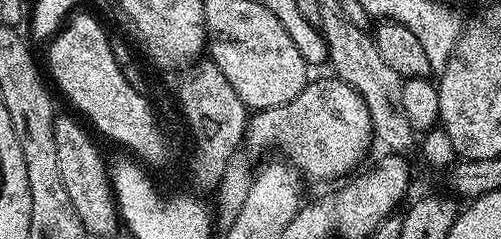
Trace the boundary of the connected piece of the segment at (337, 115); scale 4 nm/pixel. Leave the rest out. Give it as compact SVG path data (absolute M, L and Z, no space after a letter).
M313 78L294 101L255 112L248 120L246 143L256 151L268 151L271 147L285 151L287 162L305 180L343 180L361 166L360 158L367 153L368 146L373 146L370 109L366 109L366 101L362 101L358 92L341 79Z

